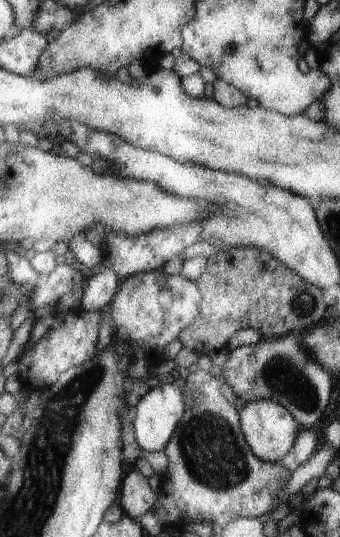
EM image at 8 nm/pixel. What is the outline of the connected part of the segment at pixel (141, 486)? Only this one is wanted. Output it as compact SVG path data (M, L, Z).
M128 469L120 487L119 507L132 519L137 519L145 512L152 510L154 504L154 492L148 486L143 474L138 474L134 469Z

